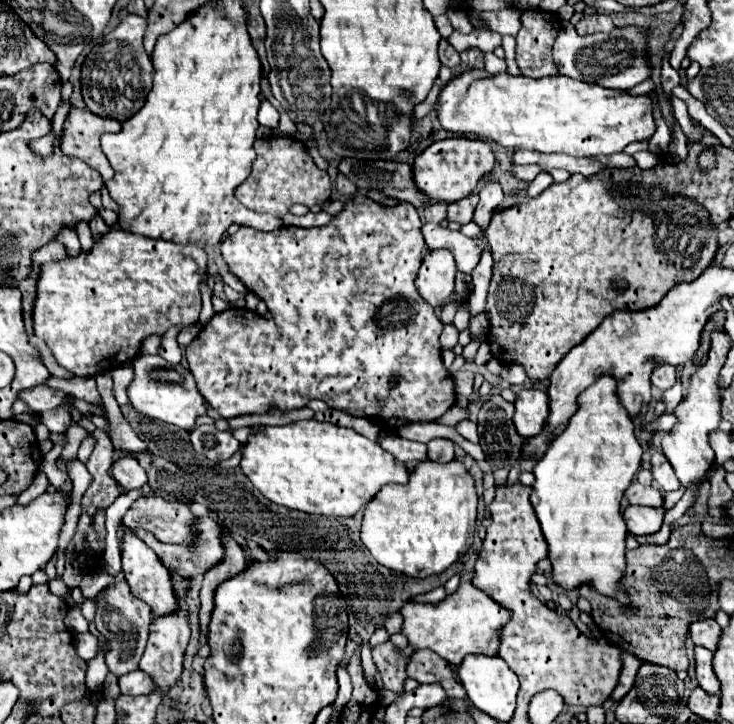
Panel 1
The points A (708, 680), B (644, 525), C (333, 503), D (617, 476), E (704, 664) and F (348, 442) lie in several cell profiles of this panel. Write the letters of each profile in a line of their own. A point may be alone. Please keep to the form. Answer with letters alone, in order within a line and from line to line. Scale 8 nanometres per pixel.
A E
B
C F
D

